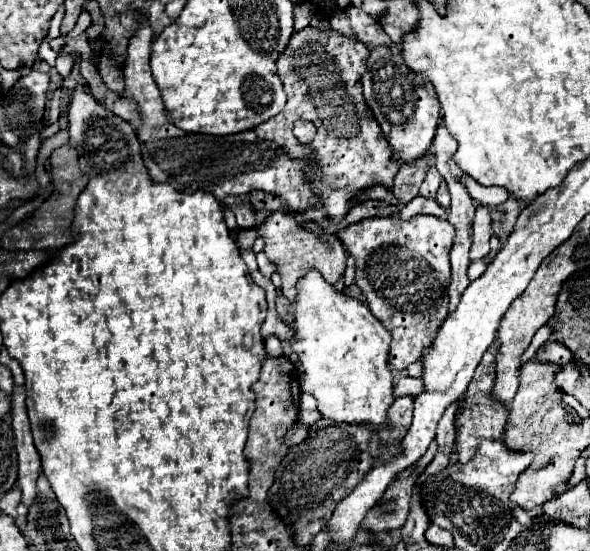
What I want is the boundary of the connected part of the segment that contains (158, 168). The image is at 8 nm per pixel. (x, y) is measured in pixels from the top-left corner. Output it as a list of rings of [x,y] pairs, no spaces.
[[[142,18],[142,30],[134,34],[128,46],[128,60],[124,66],[126,90],[122,94],[124,98],[134,100],[142,120],[142,124],[134,130],[142,144],[140,154],[150,178],[154,182],[172,184],[180,192],[210,192],[218,202],[224,202],[226,196],[248,194],[252,190],[272,192],[288,202],[298,220],[310,218],[320,226],[328,226],[328,218],[324,218],[326,210],[320,198],[310,190],[310,182],[306,180],[306,172],[310,172],[310,166],[306,166],[306,162],[290,160],[286,150],[282,150],[274,142],[260,140],[252,130],[232,136],[188,134],[166,120],[160,90],[150,74],[150,44],[152,30],[150,26],[146,26],[146,18]]]

